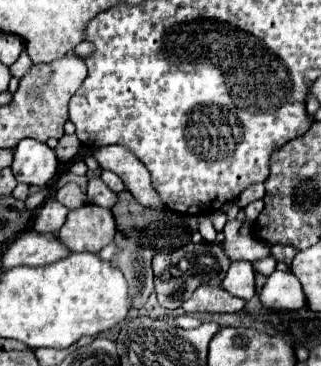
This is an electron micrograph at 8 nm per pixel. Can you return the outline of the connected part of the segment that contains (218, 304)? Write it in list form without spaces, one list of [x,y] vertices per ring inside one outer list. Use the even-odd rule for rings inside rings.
[[[199,286],[189,300],[183,302],[183,310],[187,314],[207,312],[207,314],[223,314],[223,312],[239,312],[243,310],[245,300],[231,296],[221,286]]]

